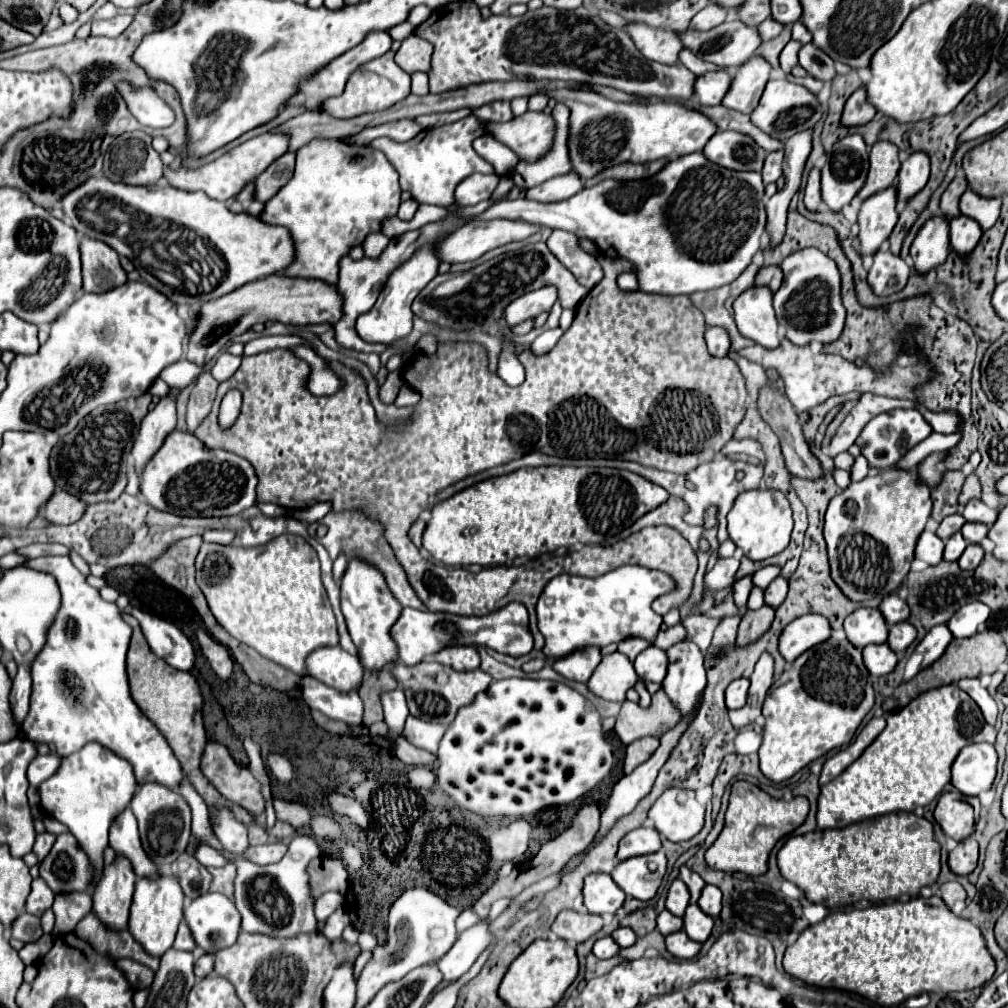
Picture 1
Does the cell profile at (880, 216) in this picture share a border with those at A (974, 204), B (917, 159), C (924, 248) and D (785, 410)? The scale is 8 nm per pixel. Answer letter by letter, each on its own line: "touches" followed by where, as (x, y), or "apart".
A: apart
B: touches (896, 192)
C: apart
D: apart

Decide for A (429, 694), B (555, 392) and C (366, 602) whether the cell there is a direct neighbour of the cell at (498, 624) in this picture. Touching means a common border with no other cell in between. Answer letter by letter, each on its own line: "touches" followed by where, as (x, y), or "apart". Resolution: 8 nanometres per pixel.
A: touches (411, 665)
B: touches (491, 613)
C: touches (398, 616)

